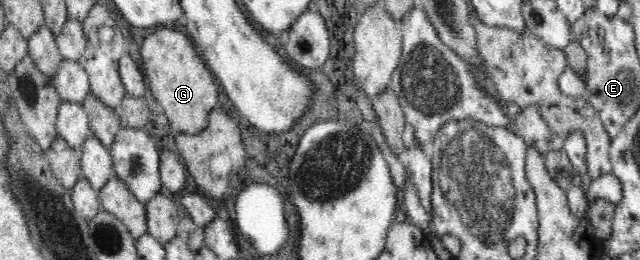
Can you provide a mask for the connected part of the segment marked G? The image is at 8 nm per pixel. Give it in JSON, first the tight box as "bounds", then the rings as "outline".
{"bounds":[139,29,218,135],"outline":[[[159,29],[141,43],[139,50],[141,51],[141,62],[143,62],[141,65],[143,75],[145,73],[145,79],[149,80],[149,87],[153,97],[156,98],[156,102],[165,110],[171,129],[193,135],[205,128],[207,116],[217,107],[218,84],[215,83],[215,78],[210,70],[205,67],[206,63],[201,60],[193,41],[183,33],[177,33],[171,29]]]}

